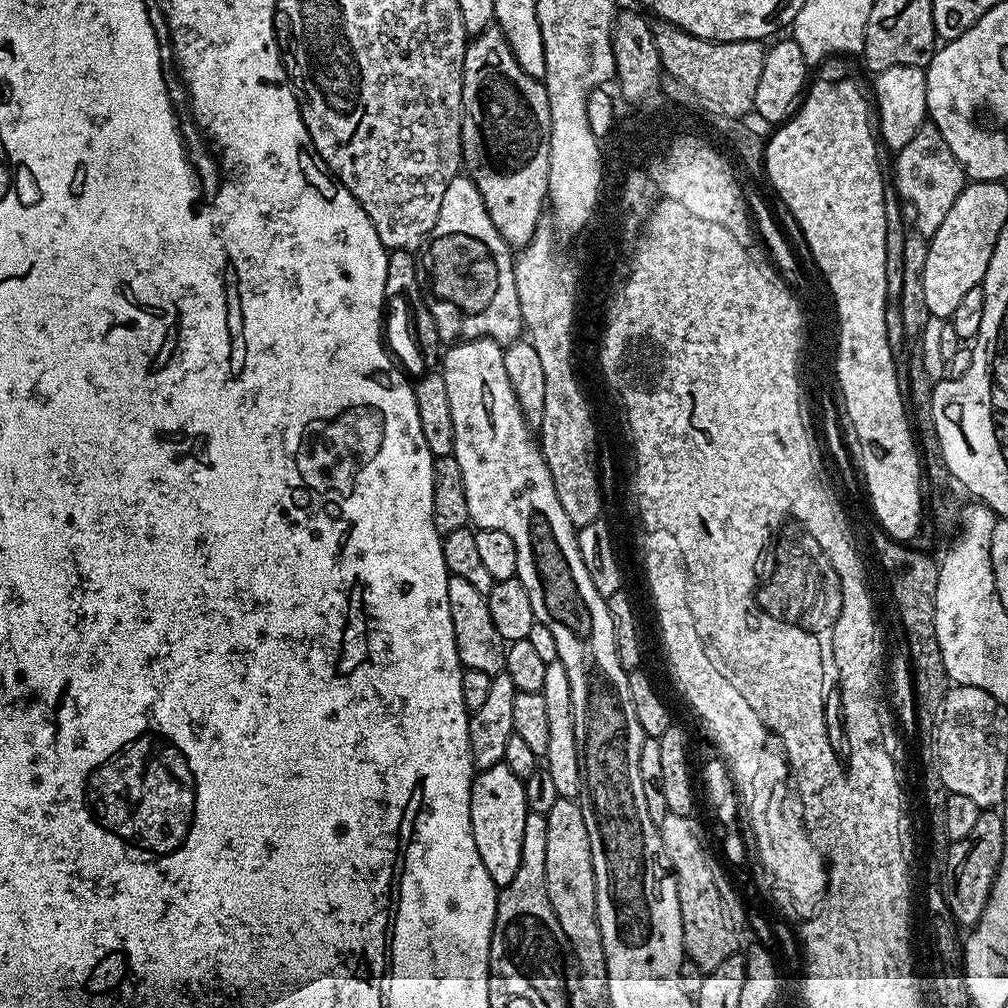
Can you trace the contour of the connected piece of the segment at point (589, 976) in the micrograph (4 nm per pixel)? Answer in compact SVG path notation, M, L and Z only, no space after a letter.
M572 798L554 802L546 816L546 894L550 894L554 918L558 918L558 926L562 926L562 934L566 934L576 955L582 990L589 1001L603 1001L608 986L608 967L606 950L602 946L602 930L598 926L594 860L591 858L586 820L579 803Z

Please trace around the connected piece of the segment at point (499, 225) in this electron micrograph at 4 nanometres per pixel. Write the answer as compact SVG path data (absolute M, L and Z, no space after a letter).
M489 26L482 32L475 33L474 38L469 39L468 48L464 52L464 81L462 82L462 106L464 111L460 117L462 122L462 168L467 176L472 179L474 186L478 186L478 194L482 194L482 202L486 206L486 214L490 214L490 222L502 234L504 241L513 249L519 250L532 240L532 235L541 227L540 210L545 209L548 200L548 175L550 174L550 106L548 105L548 92L544 88L543 80L536 80L530 74L526 74L514 58L506 38L499 28Z

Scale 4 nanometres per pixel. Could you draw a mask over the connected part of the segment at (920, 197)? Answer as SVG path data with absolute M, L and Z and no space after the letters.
M925 122L918 134L914 134L914 138L910 138L910 142L895 153L894 159L896 165L892 168L892 176L890 172L890 180L900 196L900 203L910 213L911 223L912 220L916 223L915 231L925 238L931 238L938 226L942 226L946 214L950 214L950 206L954 206L958 194L962 194L966 183L962 166L958 158L954 158L950 146L946 146L946 138L942 138L938 126L931 122Z

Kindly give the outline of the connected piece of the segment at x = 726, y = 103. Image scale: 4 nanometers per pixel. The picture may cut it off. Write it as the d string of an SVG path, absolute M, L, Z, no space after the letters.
M657 23L652 29L654 44L658 48L661 69L679 82L694 90L696 98L713 104L716 110L730 116L742 117L755 109L754 94L758 90L758 78L762 78L762 62L765 45L759 40L739 40L738 42L714 42L703 40L673 24Z

